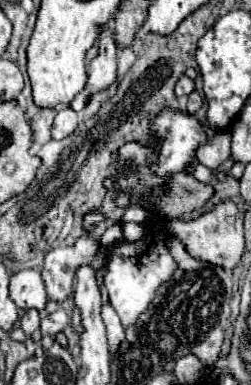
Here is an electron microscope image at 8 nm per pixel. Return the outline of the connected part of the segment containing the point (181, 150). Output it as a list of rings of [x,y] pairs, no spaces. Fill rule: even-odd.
[[[164,109],[154,121],[152,129],[160,137],[160,157],[152,167],[160,177],[170,177],[184,167],[196,165],[196,147],[206,143],[204,127],[188,113]]]

